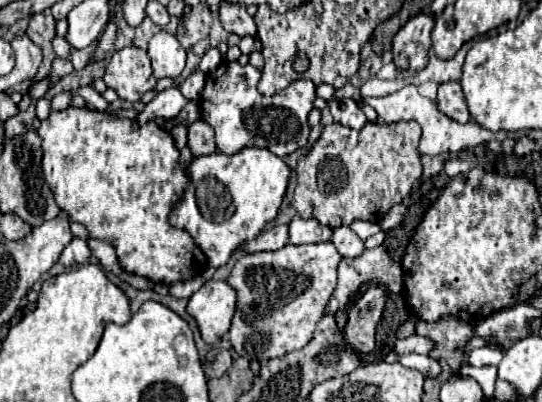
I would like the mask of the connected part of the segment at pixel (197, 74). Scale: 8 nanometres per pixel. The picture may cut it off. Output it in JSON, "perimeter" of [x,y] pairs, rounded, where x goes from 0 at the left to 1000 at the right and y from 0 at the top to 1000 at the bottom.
{"perimeter":[[[369,172],[358,177],[358,182],[351,182],[351,187],[343,192],[343,201],[332,206],[332,231],[336,231],[347,251],[365,246],[369,231],[373,231],[373,216],[376,216],[376,197],[380,197],[380,187],[376,187]]]}

